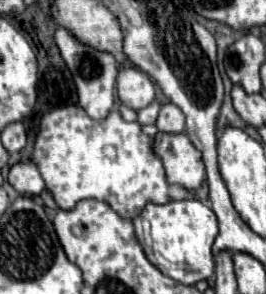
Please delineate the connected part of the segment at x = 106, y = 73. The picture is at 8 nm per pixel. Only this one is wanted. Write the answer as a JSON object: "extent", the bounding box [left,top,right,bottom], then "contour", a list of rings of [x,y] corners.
{"extent":[55,27,117,119],"contour":[[[57,27],[55,31],[55,41],[61,51],[61,57],[65,59],[69,71],[73,73],[75,85],[77,85],[77,95],[79,95],[79,105],[85,109],[85,113],[91,119],[105,119],[113,109],[115,109],[115,79],[117,79],[117,61],[113,59],[111,53],[101,53],[93,47],[87,47],[79,43],[67,29]]]}

